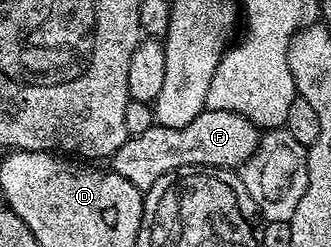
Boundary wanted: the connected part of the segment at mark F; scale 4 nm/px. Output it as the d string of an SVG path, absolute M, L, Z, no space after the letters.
M212 108L205 110L189 126L180 128L160 128L154 126L140 136L131 136L110 157L110 171L129 178L133 186L146 190L165 174L181 166L209 166L210 168L238 169L257 150L260 129L236 112L225 112Z

